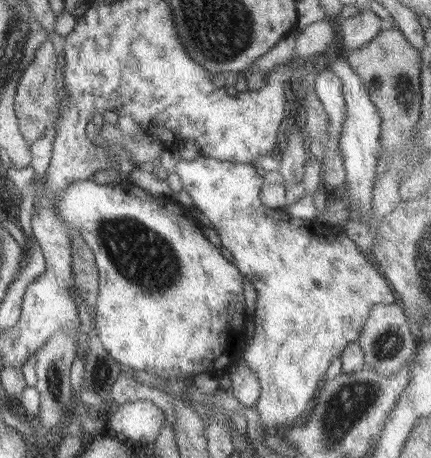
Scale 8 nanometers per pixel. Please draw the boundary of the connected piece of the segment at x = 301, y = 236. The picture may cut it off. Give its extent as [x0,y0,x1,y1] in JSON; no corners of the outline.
[174,154,397,433]

